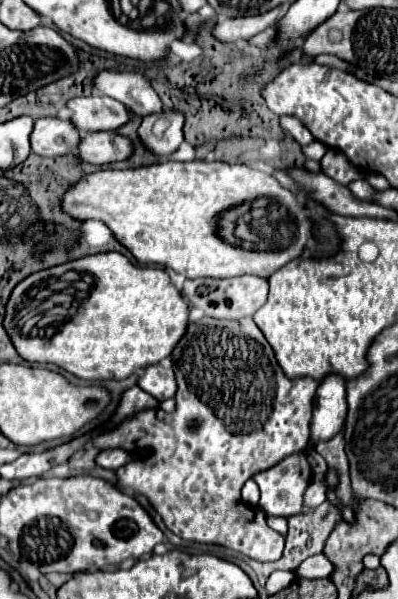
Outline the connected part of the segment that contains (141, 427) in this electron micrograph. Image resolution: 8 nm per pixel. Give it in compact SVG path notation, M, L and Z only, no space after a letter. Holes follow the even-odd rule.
M202 317L196 323L188 323L182 341L178 341L170 357L174 361L172 369L178 381L178 391L174 395L176 411L164 413L162 409L144 409L142 413L134 413L120 421L112 431L92 437L92 445L120 447L134 453L132 461L116 471L120 487L134 487L148 497L154 509L162 515L166 527L178 537L186 541L224 545L256 561L278 559L284 549L284 537L266 525L266 515L262 511L260 517L256 517L256 507L244 503L240 491L254 473L270 469L286 455L306 449L310 439L312 399L318 381L310 381L310 377L290 381L282 369L278 369L270 343L250 317L242 321ZM192 419L200 421L196 431L190 429ZM148 449L152 451L150 455L138 455Z

